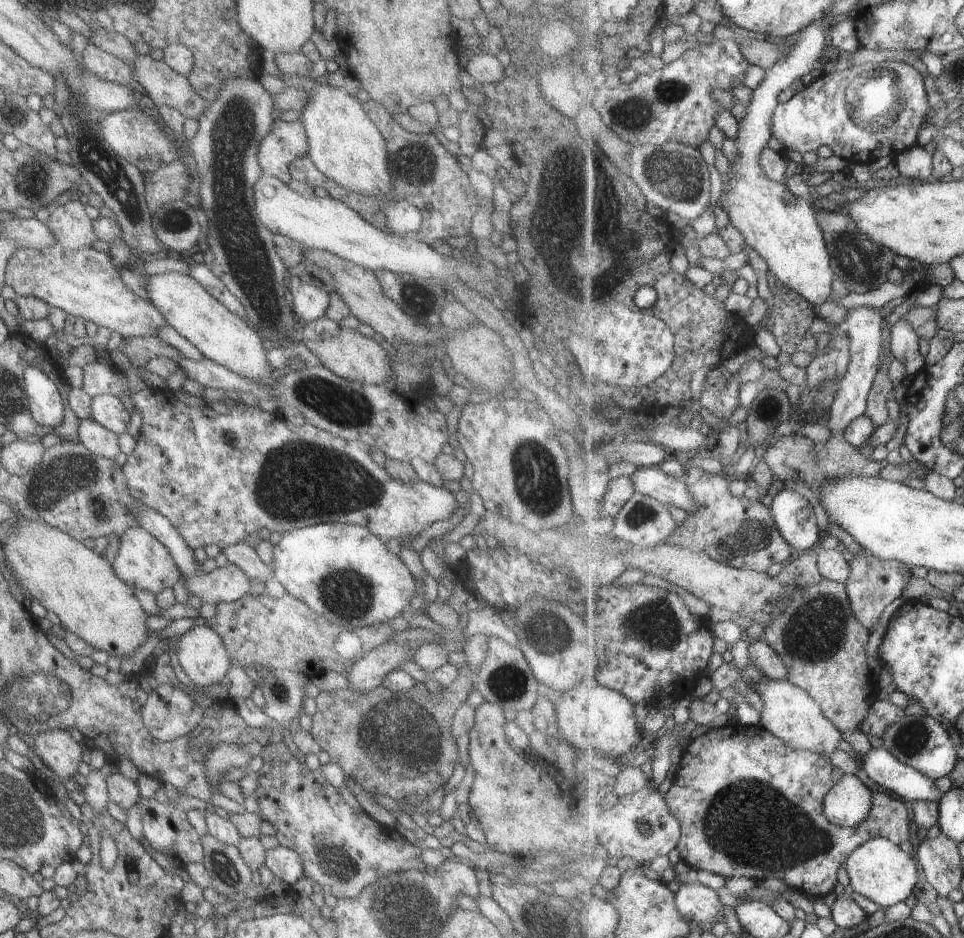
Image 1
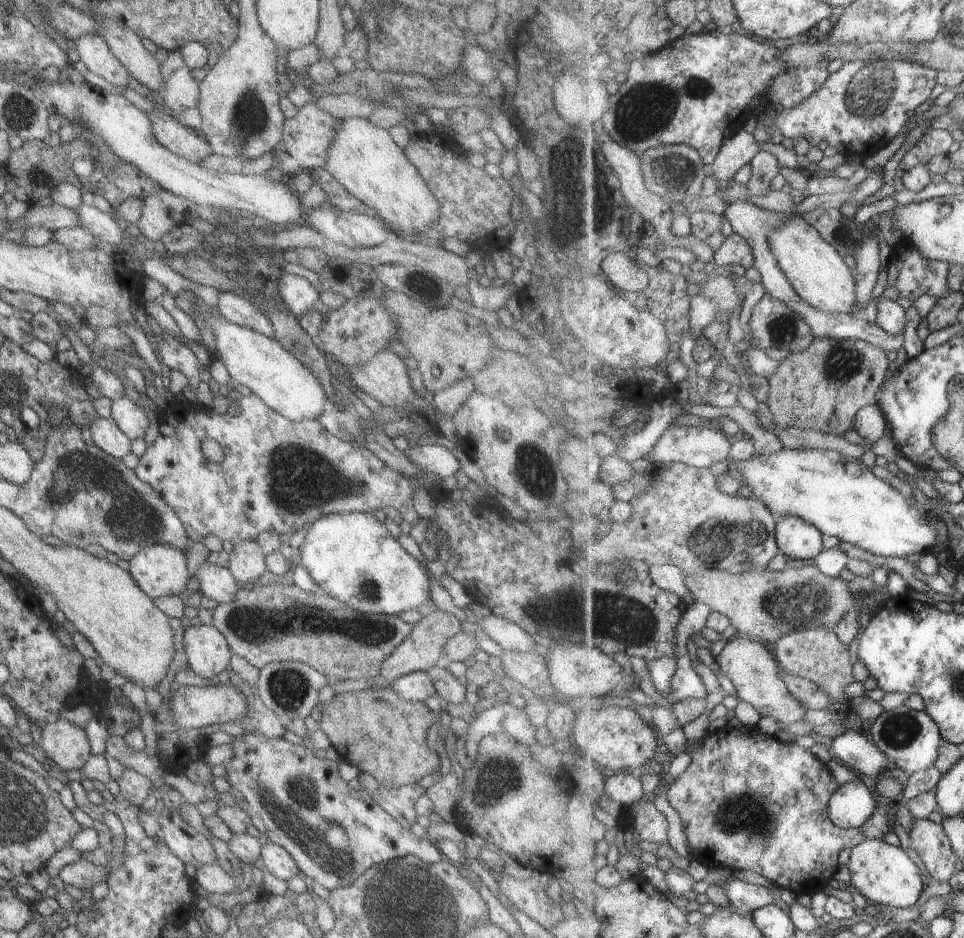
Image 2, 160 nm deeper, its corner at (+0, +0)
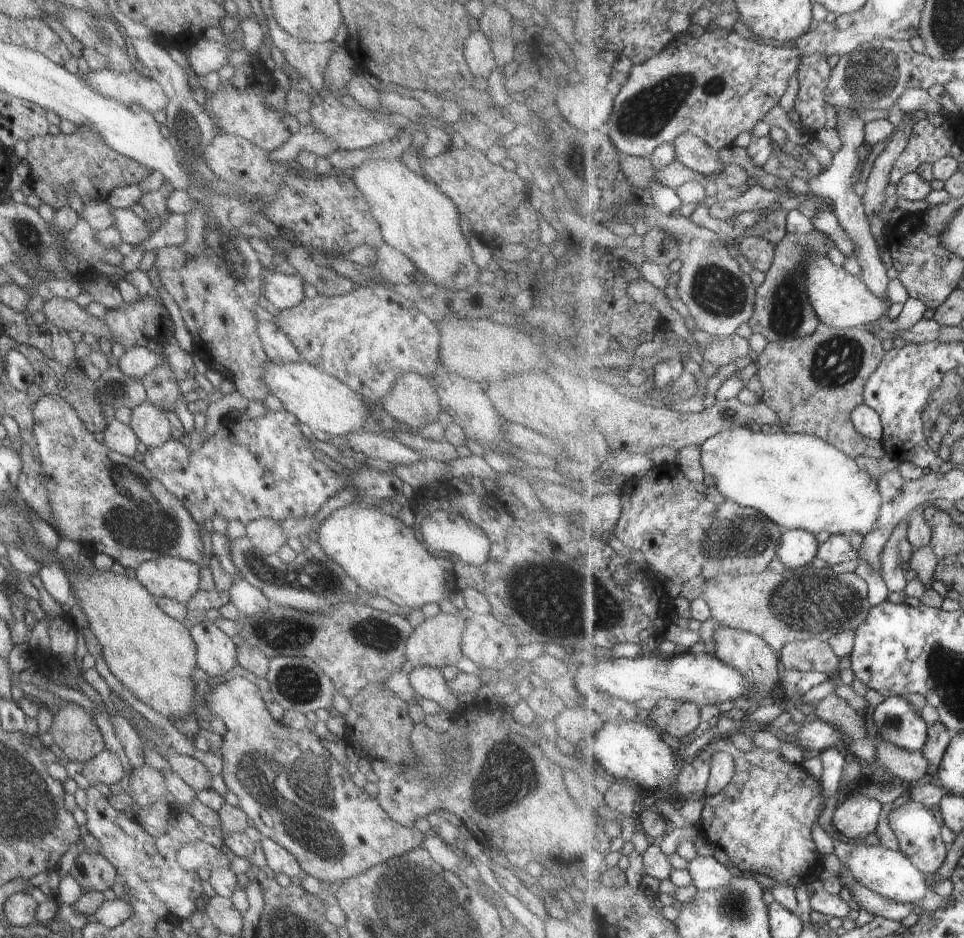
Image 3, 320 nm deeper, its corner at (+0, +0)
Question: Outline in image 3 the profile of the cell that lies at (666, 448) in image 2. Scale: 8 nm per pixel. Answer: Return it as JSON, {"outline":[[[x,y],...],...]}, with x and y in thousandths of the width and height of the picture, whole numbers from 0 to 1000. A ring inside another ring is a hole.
{"outline":[[[759,454],[734,467],[725,478],[723,488],[731,505],[739,507],[742,519],[754,535],[781,541],[815,565],[833,564],[843,569],[854,565],[862,570],[879,571],[890,567],[897,571],[911,564],[909,557],[917,536],[911,514],[908,514],[901,504],[891,501],[887,489],[877,484],[872,478],[849,465],[814,462],[812,458],[794,463],[788,458],[778,458],[777,454],[763,457]]]}

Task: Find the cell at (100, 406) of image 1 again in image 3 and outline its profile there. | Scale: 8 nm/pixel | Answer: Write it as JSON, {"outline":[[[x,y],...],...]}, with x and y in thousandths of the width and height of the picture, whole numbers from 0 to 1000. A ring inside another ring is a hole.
{"outline":[[[154,428],[135,435],[135,449],[132,453],[151,477],[167,475],[175,466],[177,454],[171,439]]]}

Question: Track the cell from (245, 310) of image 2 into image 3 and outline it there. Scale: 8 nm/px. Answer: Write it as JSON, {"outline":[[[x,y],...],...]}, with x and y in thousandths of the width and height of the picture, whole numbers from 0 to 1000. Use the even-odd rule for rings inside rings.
{"outline":[[[268,342],[266,344],[266,355],[279,385],[297,387],[312,384],[300,359],[296,358],[283,343]]]}

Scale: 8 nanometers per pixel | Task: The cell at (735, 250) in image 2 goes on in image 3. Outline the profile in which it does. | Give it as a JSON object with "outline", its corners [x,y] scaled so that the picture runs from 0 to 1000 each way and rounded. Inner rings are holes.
{"outline":[[[786,252],[767,253],[760,258],[767,270],[787,289],[795,291],[802,281],[807,259],[798,258]]]}

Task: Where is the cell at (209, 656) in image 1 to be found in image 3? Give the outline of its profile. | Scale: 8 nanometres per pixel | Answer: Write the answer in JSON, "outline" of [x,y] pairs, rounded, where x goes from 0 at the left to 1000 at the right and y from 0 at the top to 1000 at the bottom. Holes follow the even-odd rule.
{"outline":[[[219,661],[202,664],[195,672],[202,690],[203,710],[215,721],[231,721],[245,709],[245,684]]]}

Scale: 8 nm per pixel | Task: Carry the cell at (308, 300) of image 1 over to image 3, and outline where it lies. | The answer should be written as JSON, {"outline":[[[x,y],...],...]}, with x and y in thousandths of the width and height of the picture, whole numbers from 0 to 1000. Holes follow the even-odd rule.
{"outline":[[[295,287],[293,290],[277,291],[271,299],[271,312],[287,330],[307,325],[315,316],[313,299],[308,292]]]}

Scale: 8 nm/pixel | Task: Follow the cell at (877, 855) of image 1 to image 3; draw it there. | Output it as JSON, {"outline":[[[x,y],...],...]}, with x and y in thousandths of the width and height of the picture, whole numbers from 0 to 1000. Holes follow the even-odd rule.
{"outline":[[[865,894],[865,906],[872,919],[881,922],[893,941],[918,957],[946,965],[953,964],[966,949],[962,933],[935,907],[924,906],[913,901],[899,901],[894,898],[871,898]]]}

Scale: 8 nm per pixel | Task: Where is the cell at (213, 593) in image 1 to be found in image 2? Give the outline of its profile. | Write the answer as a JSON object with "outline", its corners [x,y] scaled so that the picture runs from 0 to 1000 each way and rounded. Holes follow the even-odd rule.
{"outline":[[[252,576],[242,583],[234,608],[242,614],[248,628],[250,624],[263,620],[276,609],[273,595],[271,584],[262,576]]]}

